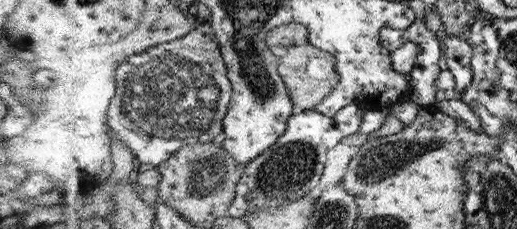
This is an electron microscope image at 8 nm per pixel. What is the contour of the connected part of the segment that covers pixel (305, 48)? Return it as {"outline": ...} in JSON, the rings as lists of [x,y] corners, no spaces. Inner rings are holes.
{"outline":[[[310,41],[294,44],[288,48],[280,61],[280,72],[286,80],[294,104],[303,110],[317,109],[319,103],[334,90],[340,76],[335,69],[335,56],[326,49],[317,48]]]}

